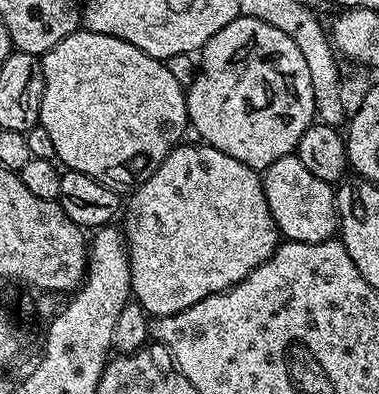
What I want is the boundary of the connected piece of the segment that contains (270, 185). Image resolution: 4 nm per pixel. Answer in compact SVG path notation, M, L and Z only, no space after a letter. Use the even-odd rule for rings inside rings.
M296 155L278 158L270 167L263 169L262 179L266 206L274 218L276 228L285 241L317 244L333 239L340 226L340 215L336 212L336 193L333 185L314 178Z

